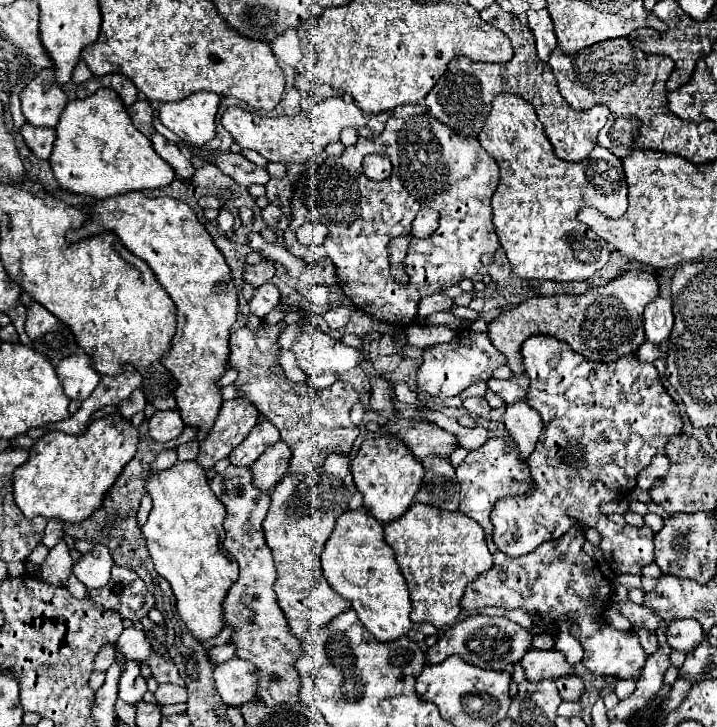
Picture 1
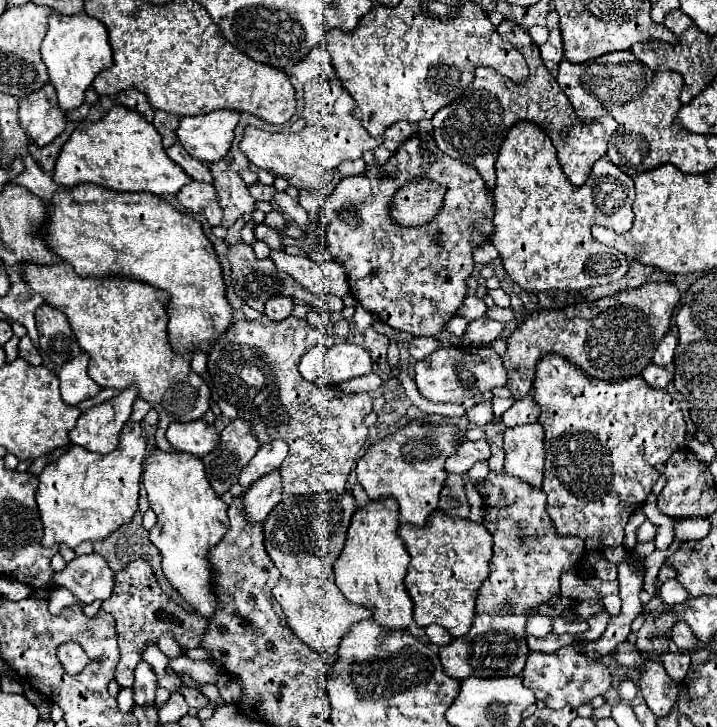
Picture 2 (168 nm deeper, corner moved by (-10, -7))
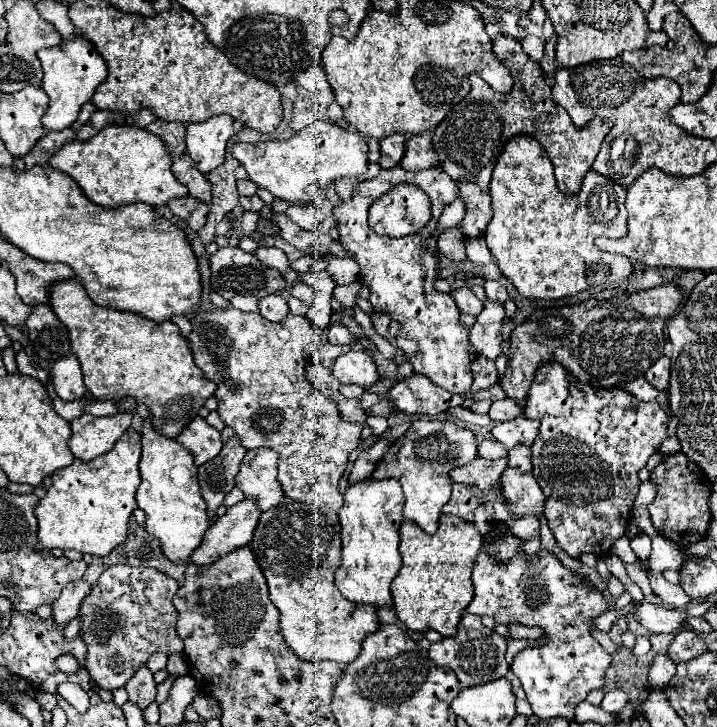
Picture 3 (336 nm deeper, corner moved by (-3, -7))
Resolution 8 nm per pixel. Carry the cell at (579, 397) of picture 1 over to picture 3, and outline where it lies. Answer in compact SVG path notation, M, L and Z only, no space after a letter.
M545 362L537 368L535 372L535 380L527 392L527 402L525 402L525 416L527 418L535 418L541 422L539 426L539 434L537 434L537 440L533 442L531 446L531 462L533 462L533 474L535 478L539 480L539 486L545 494L545 518L547 518L547 524L557 540L557 544L571 556L571 558L579 558L581 554L585 552L593 552L593 554L605 554L609 552L605 546L603 540L617 540L625 534L625 528L629 524L629 516L631 516L631 510L633 510L633 502L637 498L637 492L639 492L639 478L637 478L637 472L647 464L649 456L659 452L661 448L661 442L667 438L667 424L669 424L669 414L659 406L657 400L651 400L651 402L639 402L633 394L629 394L625 388L593 388L593 386L587 386L587 384L581 384L571 372L567 374L565 378L565 368L557 362Z

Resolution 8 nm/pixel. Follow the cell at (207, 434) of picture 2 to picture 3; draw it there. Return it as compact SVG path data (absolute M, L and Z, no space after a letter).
M195 416L175 440L195 456L195 464L215 458L223 446L219 430L209 426L201 416Z

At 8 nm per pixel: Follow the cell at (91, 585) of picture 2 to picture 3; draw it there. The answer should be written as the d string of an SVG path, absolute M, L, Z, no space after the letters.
M77 580L73 584L67 584L61 592L61 596L53 602L53 618L59 624L71 622L79 614L79 606L83 598L91 592L91 586L87 580Z

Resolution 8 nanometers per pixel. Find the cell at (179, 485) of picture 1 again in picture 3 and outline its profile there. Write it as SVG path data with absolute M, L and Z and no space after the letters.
M149 418L145 420L141 430L141 446L141 484L137 488L135 500L137 506L147 514L145 530L155 540L159 540L165 558L169 558L171 562L187 564L191 560L191 554L201 546L207 528L211 526L207 504L197 484L197 466L193 462L193 456L175 440L159 436L153 430Z

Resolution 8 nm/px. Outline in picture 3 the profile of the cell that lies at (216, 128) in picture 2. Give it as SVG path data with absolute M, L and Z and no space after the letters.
M217 114L209 120L187 124L187 154L197 164L199 172L207 174L215 170L219 164L223 164L225 146L233 134L233 118L227 114Z

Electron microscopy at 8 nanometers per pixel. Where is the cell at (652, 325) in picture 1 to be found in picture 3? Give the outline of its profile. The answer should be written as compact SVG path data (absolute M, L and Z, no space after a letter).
M661 356L661 358L657 358L657 360L651 364L651 368L649 368L647 374L645 374L645 378L647 378L659 392L667 392L667 388L669 388L669 366L671 366L669 358L667 358L667 356Z

